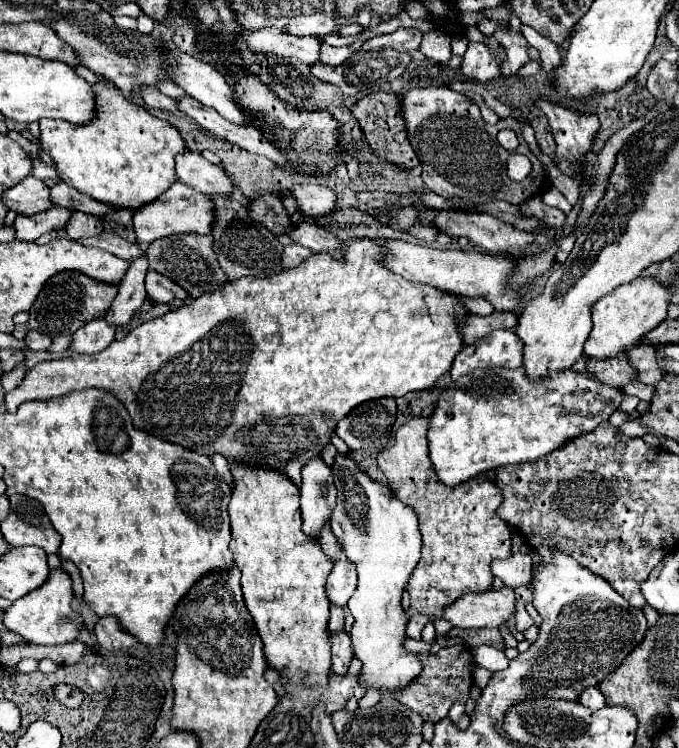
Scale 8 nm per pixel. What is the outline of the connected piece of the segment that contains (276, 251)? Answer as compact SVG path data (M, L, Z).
M239 187L233 189L231 197L211 197L217 205L217 217L213 223L213 237L215 237L215 253L223 267L223 271L229 275L231 281L241 279L245 275L251 277L271 277L283 271L281 265L281 249L283 245L277 241L277 237L263 225L253 223L249 213L251 205L241 193Z

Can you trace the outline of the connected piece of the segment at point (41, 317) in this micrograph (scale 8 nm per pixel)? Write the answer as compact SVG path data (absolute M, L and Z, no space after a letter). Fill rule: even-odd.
M59 273L51 277L45 285L45 289L39 293L37 301L33 303L29 311L29 329L41 331L49 337L55 335L73 335L81 325L89 323L95 317L103 317L111 305L111 301L117 295L115 285L107 285L101 281L95 281L91 277L85 277L83 273Z

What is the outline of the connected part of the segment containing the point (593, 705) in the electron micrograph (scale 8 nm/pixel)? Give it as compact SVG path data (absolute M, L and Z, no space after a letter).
M597 687L585 689L585 693L581 693L579 701L581 701L585 707L589 707L589 709L601 709L601 707L605 707L605 697L601 695L601 691L599 691Z

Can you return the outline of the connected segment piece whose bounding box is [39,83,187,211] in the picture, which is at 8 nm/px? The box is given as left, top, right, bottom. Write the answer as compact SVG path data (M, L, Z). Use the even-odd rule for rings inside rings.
M93 85L97 117L87 125L73 125L61 119L41 119L41 147L51 155L61 181L89 197L137 211L155 201L175 181L175 155L185 153L181 133L167 121L153 117L143 107L125 99L117 87Z

